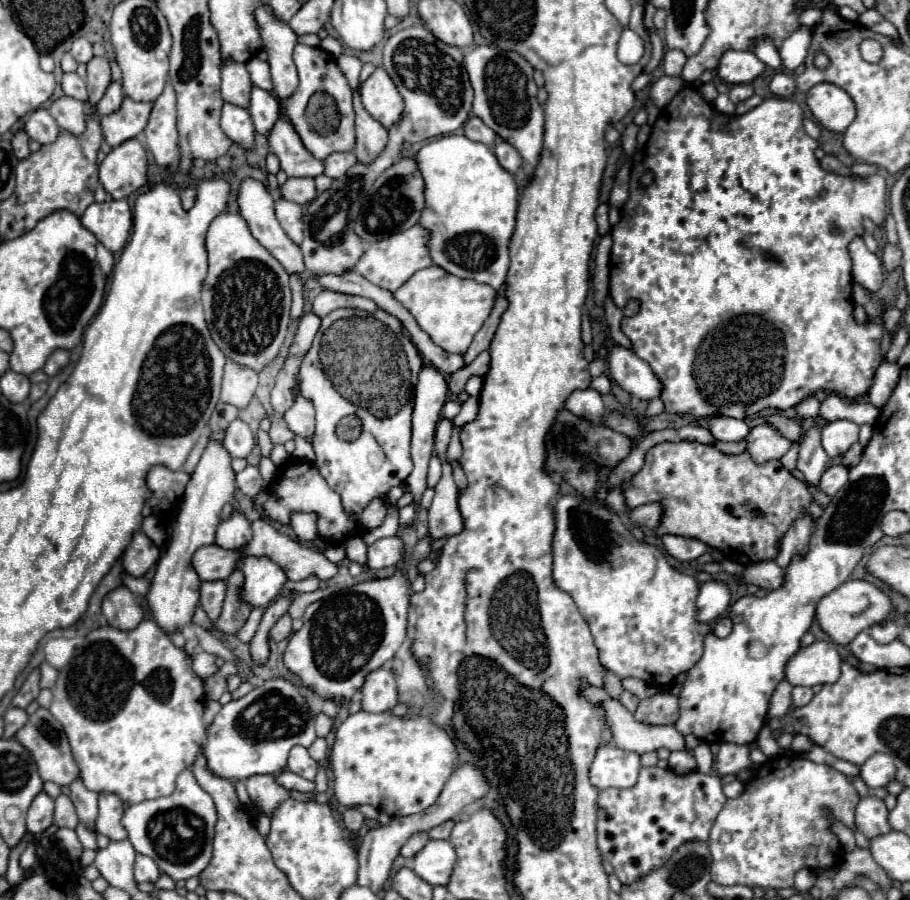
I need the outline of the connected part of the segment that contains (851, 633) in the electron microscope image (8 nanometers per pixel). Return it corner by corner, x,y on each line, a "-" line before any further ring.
846,581
836,591
832,591
828,597
820,599
820,605
816,609
816,617
820,621
820,627
832,637
834,643
848,645
860,631
870,629
872,625
888,619
888,615
894,611
894,603
890,595
886,595
882,589
868,581

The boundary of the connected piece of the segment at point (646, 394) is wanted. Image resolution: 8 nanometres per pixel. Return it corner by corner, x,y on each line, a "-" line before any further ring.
614,345
608,357
608,373
610,379
616,381
624,391
638,399
654,399
660,395
660,381
652,373
646,361
640,361
630,349
622,345

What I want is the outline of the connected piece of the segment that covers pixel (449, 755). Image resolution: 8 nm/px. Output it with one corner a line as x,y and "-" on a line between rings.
358,711
356,715
350,715
336,729
336,741
330,751
330,765
336,775
334,795
338,803
342,803
344,807
358,807
362,803
368,803
378,809
384,809
388,815
420,813
436,801
456,761
458,755
454,749
454,741
448,737
444,729
438,729
430,719
426,717
400,719
394,717
390,711
378,715
368,711

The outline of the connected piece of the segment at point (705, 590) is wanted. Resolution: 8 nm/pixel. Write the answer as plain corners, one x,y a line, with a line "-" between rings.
722,581
702,583
696,605
698,605
698,621
702,621
702,623
716,621
730,605
728,585

